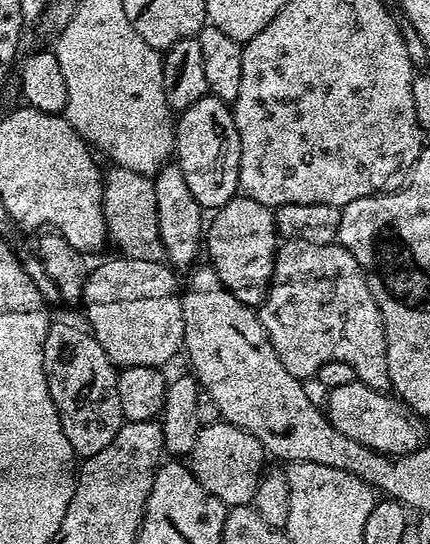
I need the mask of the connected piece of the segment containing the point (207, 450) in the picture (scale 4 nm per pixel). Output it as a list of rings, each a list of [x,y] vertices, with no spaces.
[[[221,419],[200,428],[197,443],[193,443],[193,451],[189,455],[189,468],[197,483],[201,483],[209,495],[221,499],[223,505],[251,505],[265,469],[263,457],[263,444],[252,433]]]

